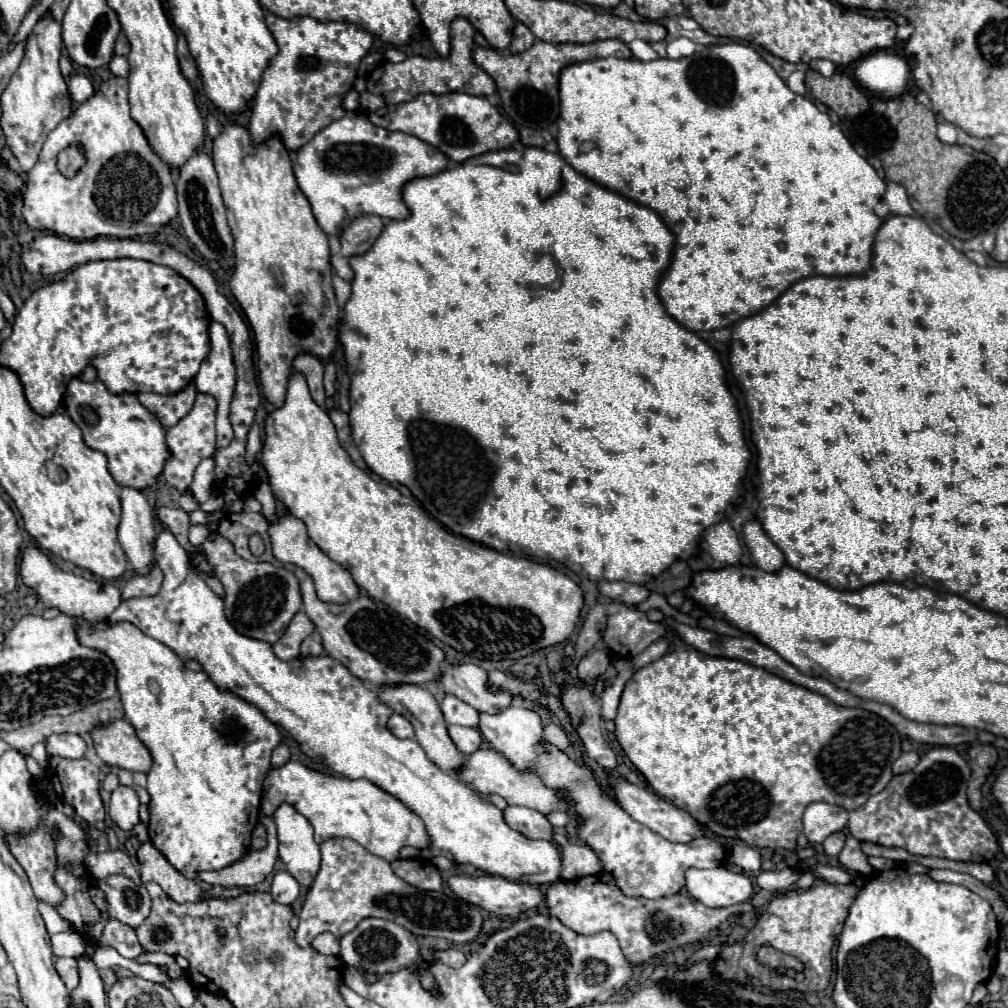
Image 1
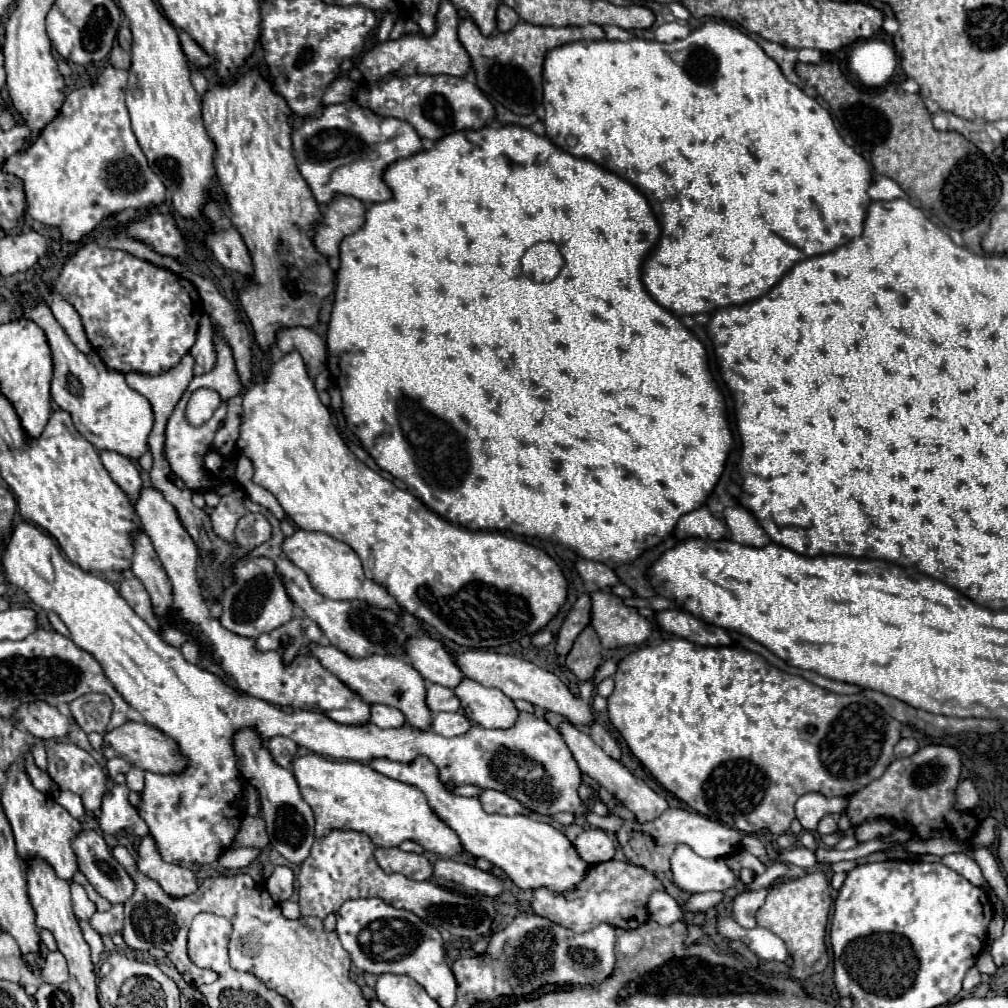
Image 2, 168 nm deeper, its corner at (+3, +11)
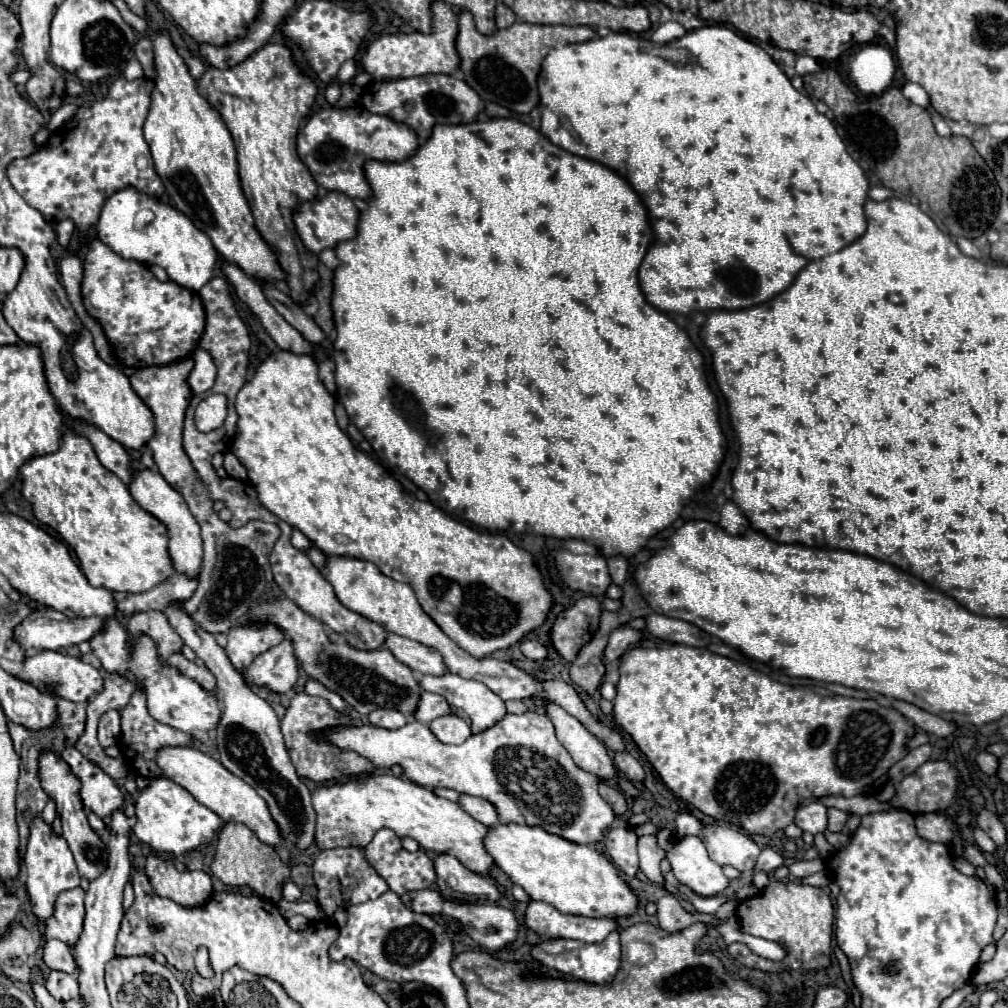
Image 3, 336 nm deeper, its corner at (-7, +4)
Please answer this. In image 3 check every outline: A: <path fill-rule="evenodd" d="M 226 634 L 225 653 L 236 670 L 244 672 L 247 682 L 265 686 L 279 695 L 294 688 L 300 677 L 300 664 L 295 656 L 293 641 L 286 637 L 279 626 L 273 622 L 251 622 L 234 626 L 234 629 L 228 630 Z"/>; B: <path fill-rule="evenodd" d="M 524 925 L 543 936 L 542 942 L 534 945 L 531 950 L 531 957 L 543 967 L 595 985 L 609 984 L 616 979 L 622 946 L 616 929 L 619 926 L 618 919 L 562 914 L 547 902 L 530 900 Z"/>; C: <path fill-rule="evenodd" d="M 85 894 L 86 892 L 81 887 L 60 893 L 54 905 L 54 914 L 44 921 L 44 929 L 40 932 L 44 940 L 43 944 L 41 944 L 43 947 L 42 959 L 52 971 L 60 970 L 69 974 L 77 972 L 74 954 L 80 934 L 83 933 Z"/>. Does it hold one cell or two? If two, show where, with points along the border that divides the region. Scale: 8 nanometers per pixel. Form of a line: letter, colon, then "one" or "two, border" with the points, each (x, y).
A: two, border (286, 637), (276, 645), (260, 653), (245, 669), (244, 673)
B: two, border (615, 929), (601, 941), (593, 943), (581, 942), (565, 937), (543, 937)
C: two, border (44, 940), (46, 938), (60, 939), (73, 955)

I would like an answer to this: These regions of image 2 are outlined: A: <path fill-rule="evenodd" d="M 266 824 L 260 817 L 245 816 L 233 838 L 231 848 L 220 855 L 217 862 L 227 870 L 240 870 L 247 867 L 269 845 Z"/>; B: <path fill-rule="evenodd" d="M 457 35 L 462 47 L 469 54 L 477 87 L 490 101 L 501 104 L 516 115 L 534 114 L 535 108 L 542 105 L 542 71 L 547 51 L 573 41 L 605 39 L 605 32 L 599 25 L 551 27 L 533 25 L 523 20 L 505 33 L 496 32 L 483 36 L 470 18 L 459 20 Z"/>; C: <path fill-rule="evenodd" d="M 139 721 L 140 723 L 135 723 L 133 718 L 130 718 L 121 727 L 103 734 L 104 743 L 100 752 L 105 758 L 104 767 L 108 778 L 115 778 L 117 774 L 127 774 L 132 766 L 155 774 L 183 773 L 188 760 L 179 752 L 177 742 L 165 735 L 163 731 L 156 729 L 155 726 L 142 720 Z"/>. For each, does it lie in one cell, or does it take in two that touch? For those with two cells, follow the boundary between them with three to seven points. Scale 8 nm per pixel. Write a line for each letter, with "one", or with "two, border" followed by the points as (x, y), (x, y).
A: two, border (230, 848), (252, 847), (259, 850)
B: one
C: two, border (105, 761), (114, 756), (121, 756), (131, 766)

